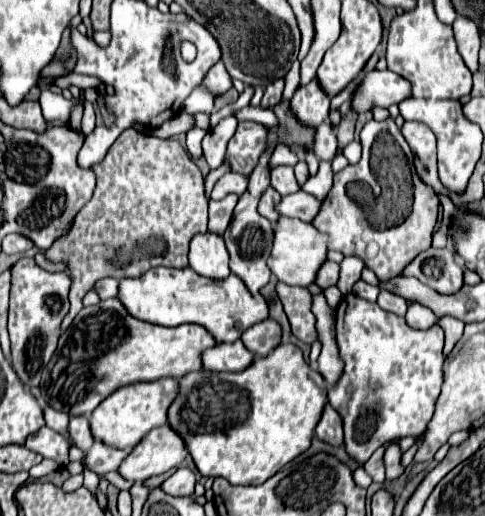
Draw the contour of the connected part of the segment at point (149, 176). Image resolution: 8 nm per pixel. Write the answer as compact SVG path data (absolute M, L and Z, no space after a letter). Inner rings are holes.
M125 130L109 148L103 162L93 166L97 174L97 188L93 198L81 212L75 216L71 232L57 240L45 256L49 260L63 260L69 266L71 274L71 310L65 316L61 330L67 330L73 318L79 314L81 298L93 288L95 280L105 276L111 278L137 278L155 266L171 266L171 268L187 268L187 250L189 242L195 234L207 232L207 198L203 192L203 174L197 164L189 158L187 150L177 140L161 140L155 136L145 136L137 130Z

